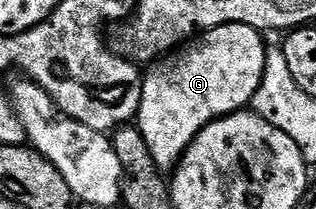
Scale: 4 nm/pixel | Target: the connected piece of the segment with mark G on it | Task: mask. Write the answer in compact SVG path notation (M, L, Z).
M239 23L220 25L205 30L188 43L164 54L144 70L135 128L143 135L147 151L151 159L155 159L158 169L172 170L185 153L185 148L195 139L195 135L203 131L203 127L207 127L221 117L242 112L252 102L255 91L259 91L259 83L263 79L265 70L267 42L261 37L264 36L249 25Z

